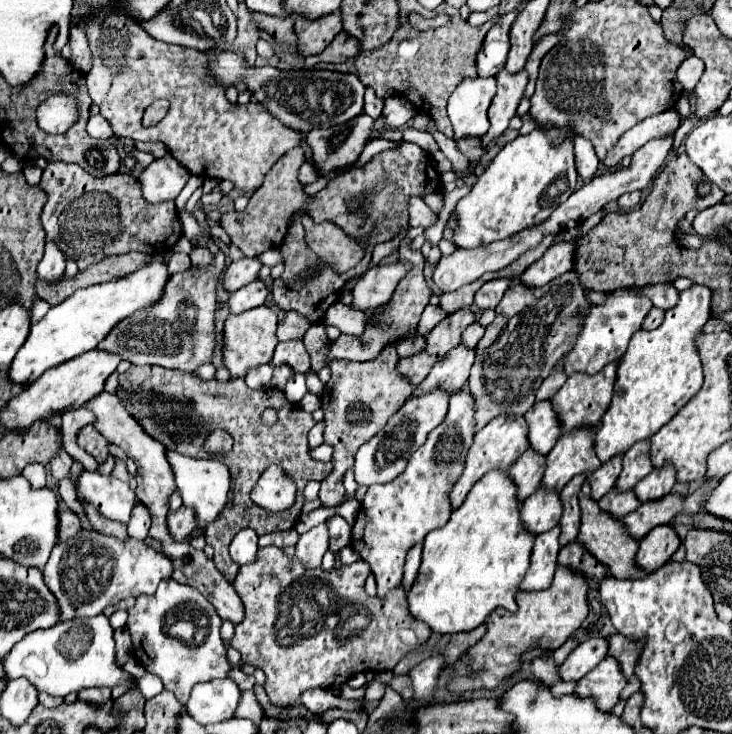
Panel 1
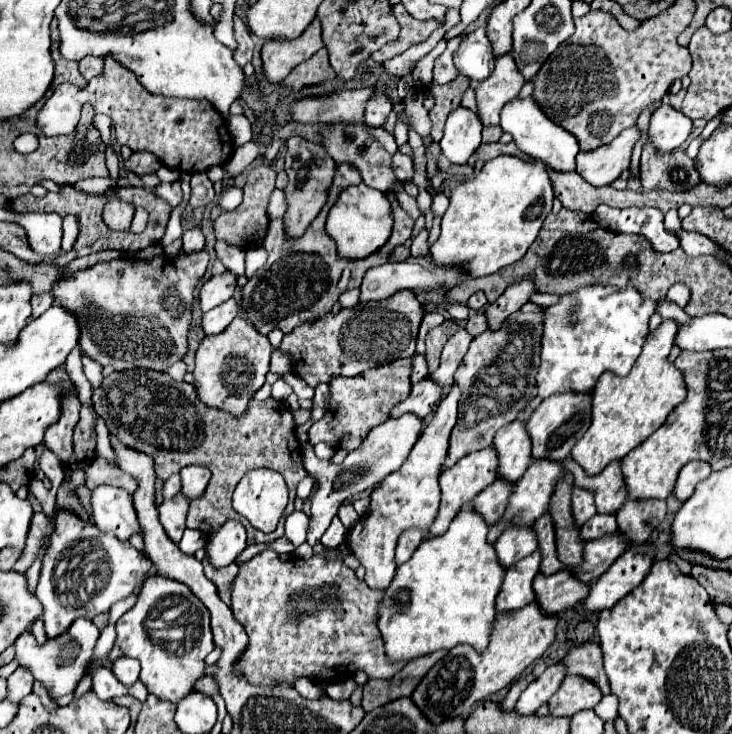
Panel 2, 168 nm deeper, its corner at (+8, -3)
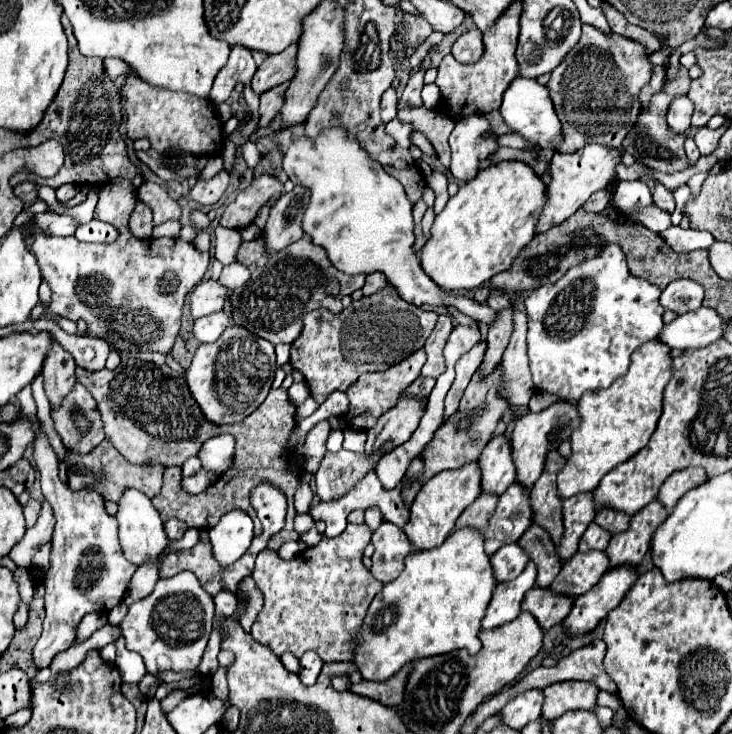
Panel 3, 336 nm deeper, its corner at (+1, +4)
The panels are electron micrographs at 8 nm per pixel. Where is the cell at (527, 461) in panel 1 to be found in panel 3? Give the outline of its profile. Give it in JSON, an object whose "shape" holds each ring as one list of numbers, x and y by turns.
{"shape":[[483,492,481,496,477,496,477,500,465,508,465,512,457,518,457,526,455,528,465,528,465,526,473,526,477,530,485,528,485,524,489,522,489,518,493,516,495,508,497,508,497,500,499,496]]}

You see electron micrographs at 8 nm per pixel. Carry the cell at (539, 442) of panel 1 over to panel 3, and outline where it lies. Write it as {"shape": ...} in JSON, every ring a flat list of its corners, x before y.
{"shape":[[505,434,493,436,493,440,485,446,479,464,481,464,481,486,485,492,503,494,517,480,511,440]]}

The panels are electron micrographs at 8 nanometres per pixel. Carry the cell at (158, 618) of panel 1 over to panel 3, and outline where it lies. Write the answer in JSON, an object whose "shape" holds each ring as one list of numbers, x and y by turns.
{"shape":[[179,572,171,578,159,578,155,590,147,598,129,606,129,612,119,628,127,642,127,650,143,656,147,672,193,672,197,670,207,646,213,612,213,598,201,588,197,576,193,572]]}

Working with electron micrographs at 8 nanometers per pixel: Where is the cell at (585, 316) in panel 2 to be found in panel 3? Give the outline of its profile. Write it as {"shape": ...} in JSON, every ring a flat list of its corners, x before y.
{"shape":[[609,244,599,256,569,268,557,284,537,288,525,300,529,316,527,356,537,390,579,402,583,392,609,388,629,370,631,354,661,332,661,290,631,276,627,262,615,258,623,258,623,252,617,244]]}

